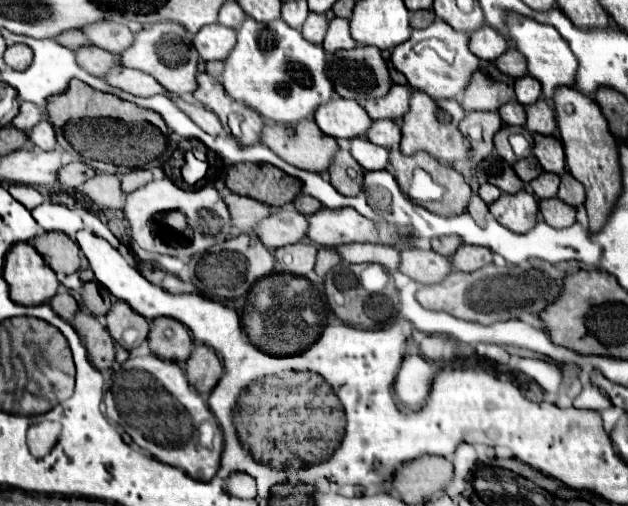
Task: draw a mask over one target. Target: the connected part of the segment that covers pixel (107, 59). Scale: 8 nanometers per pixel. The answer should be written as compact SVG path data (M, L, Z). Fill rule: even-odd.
M81 46L81 48L77 48L75 58L77 58L77 64L83 70L87 70L93 76L99 76L99 78L105 76L109 72L109 68L117 64L117 60L115 60L115 56L111 52L105 52L101 48L97 48L97 46Z

